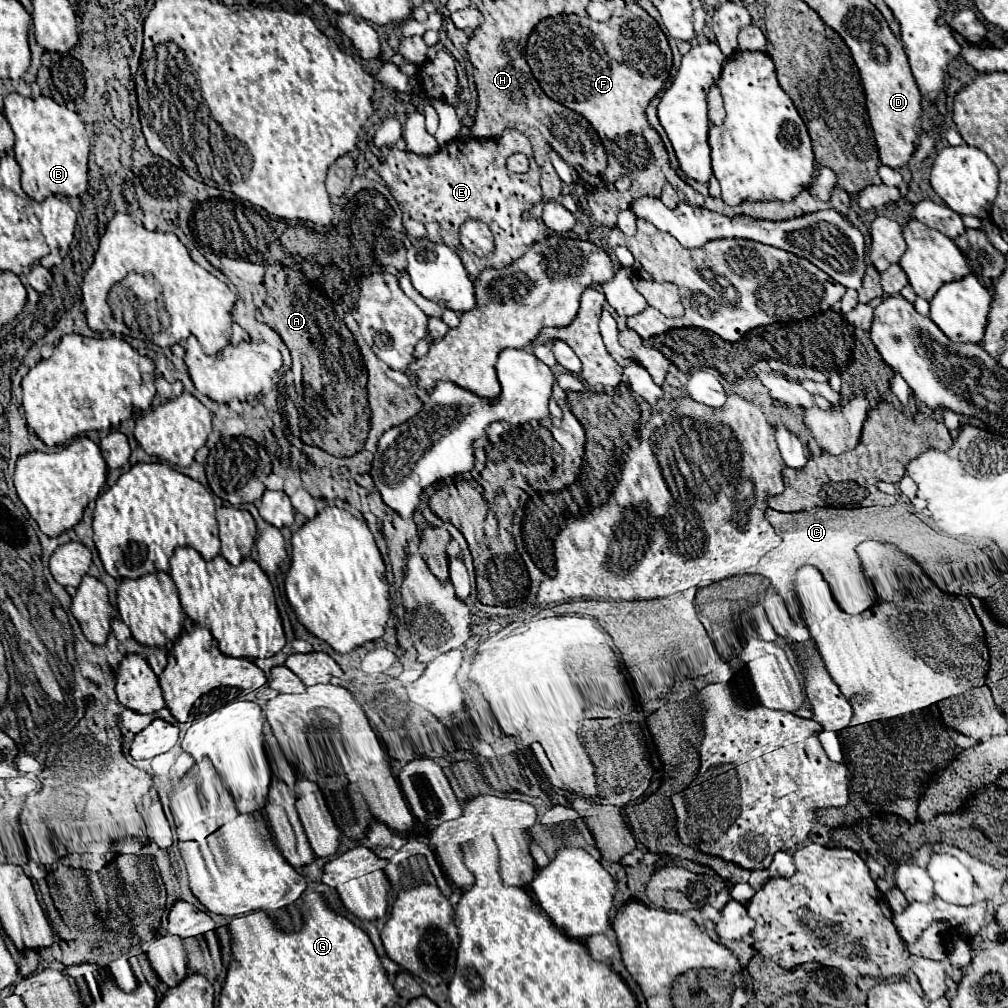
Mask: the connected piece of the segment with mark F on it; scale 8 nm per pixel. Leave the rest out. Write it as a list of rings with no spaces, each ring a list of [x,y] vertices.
[[[632,3],[632,5],[626,5],[624,9],[624,15],[622,17],[612,17],[610,21],[606,23],[598,23],[598,21],[592,21],[590,17],[578,17],[578,15],[558,15],[558,17],[550,17],[550,19],[544,19],[536,25],[536,29],[532,31],[530,39],[528,39],[528,45],[526,45],[526,59],[528,59],[528,65],[534,73],[534,77],[538,79],[540,87],[544,89],[544,93],[566,105],[568,109],[580,113],[582,117],[586,117],[594,129],[598,131],[604,147],[606,147],[606,153],[608,153],[608,167],[606,171],[602,173],[602,179],[604,181],[616,181],[618,177],[622,175],[628,175],[632,179],[632,187],[624,193],[620,191],[594,191],[594,193],[588,193],[588,211],[592,213],[592,217],[596,221],[600,221],[602,225],[608,225],[608,227],[614,227],[616,225],[616,215],[620,209],[626,209],[628,203],[634,199],[634,197],[642,197],[642,195],[650,195],[650,197],[660,197],[660,191],[666,183],[670,183],[676,193],[680,195],[680,199],[690,205],[698,205],[698,207],[708,207],[712,211],[718,211],[722,215],[748,215],[752,219],[770,219],[770,221],[784,221],[784,219],[794,219],[794,217],[800,217],[800,215],[806,215],[806,213],[814,213],[814,211],[820,211],[820,209],[838,209],[842,215],[848,211],[848,205],[850,205],[850,197],[846,191],[842,189],[834,189],[832,193],[832,199],[830,201],[818,201],[814,199],[808,191],[802,191],[794,201],[790,203],[784,203],[784,201],[762,201],[762,203],[742,203],[742,205],[736,205],[736,207],[730,207],[726,205],[722,199],[714,199],[714,197],[702,197],[698,191],[694,191],[686,181],[682,181],[676,171],[670,167],[670,159],[668,159],[668,153],[666,153],[666,147],[660,139],[660,135],[654,131],[654,127],[648,123],[646,119],[646,107],[648,103],[664,89],[670,73],[666,71],[668,67],[672,69],[672,51],[670,51],[670,45],[668,45],[668,39],[666,35],[662,33],[660,25],[656,19],[652,19],[640,5]]]

